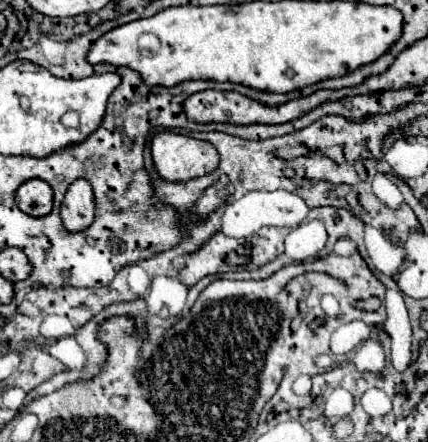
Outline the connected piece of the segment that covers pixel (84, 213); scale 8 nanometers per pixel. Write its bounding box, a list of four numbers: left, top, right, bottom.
[61,180,95,234]

